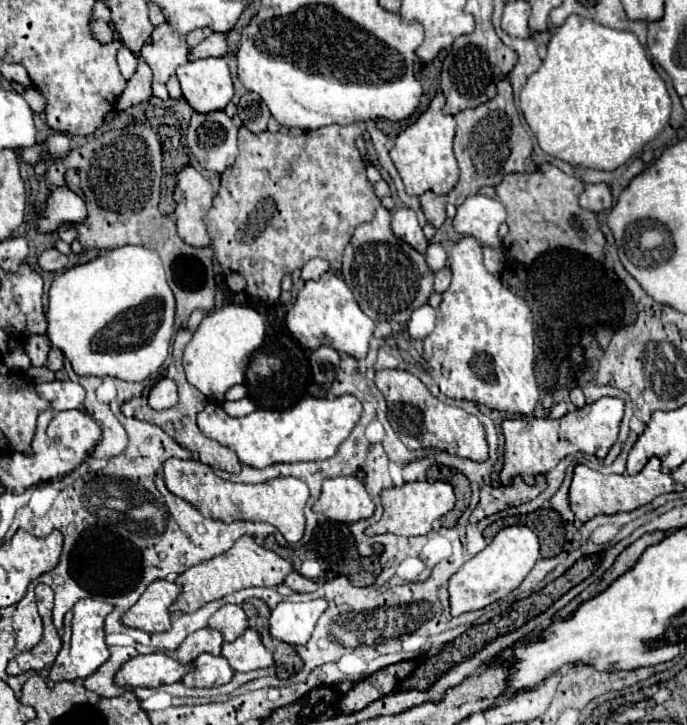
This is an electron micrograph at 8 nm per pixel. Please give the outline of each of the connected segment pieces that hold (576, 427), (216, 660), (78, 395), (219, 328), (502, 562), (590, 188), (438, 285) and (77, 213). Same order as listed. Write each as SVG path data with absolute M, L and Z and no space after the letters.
M601 398L593 404L567 412L563 418L507 418L503 420L505 436L505 466L501 470L501 482L507 486L515 476L521 476L525 482L533 480L537 474L547 474L561 458L573 452L595 454L605 458L609 448L617 442L619 424L623 418L623 400L619 398Z
M201 654L195 660L195 686L197 688L219 688L233 678L233 668L223 656L213 654Z
M65 380L65 382L45 382L45 384L37 384L37 394L47 398L53 406L53 410L61 412L61 410L77 410L83 400L85 400L85 390L81 388L81 384Z
M229 304L209 312L183 352L183 368L187 382L201 390L207 398L223 402L223 396L231 386L243 384L251 352L255 352L261 346L261 342L265 340L265 332L267 332L265 316L251 306Z
M509 526L503 528L493 542L465 562L459 572L455 572L449 580L449 602L451 602L451 616L459 616L463 612L481 610L501 598L505 598L511 590L515 590L525 576L533 570L537 560L541 558L539 540L527 526Z
M585 184L583 194L579 196L579 204L591 212L603 212L613 206L613 196L607 184Z
M443 268L435 274L435 292L443 294L447 288L449 288L449 282L451 282L451 270L449 268Z
M57 188L47 198L47 208L43 212L43 220L39 220L41 232L57 230L59 224L81 222L85 220L85 202L69 188Z

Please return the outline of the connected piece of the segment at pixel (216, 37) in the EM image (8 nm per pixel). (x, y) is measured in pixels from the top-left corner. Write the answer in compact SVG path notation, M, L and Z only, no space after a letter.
M213 32L209 38L205 38L201 44L189 50L189 60L199 60L199 58L209 58L209 56L225 56L227 54L227 42L223 34Z

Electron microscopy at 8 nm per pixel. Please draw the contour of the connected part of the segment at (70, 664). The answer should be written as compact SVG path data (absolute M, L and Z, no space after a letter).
M83 598L79 600L73 610L65 616L65 632L71 634L69 640L63 642L63 648L51 668L49 674L49 686L53 688L57 682L61 680L83 680L87 676L91 676L93 672L97 672L107 660L109 660L109 648L105 644L105 618L107 614L113 610L113 606L105 604L105 602L97 602L93 598Z

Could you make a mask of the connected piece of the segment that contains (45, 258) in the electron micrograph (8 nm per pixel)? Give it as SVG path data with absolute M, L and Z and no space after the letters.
M49 248L49 250L45 250L41 256L39 256L39 266L41 266L41 270L45 270L45 272L59 272L59 270L63 270L65 266L67 266L67 256L63 256L59 250L55 250L55 248Z

